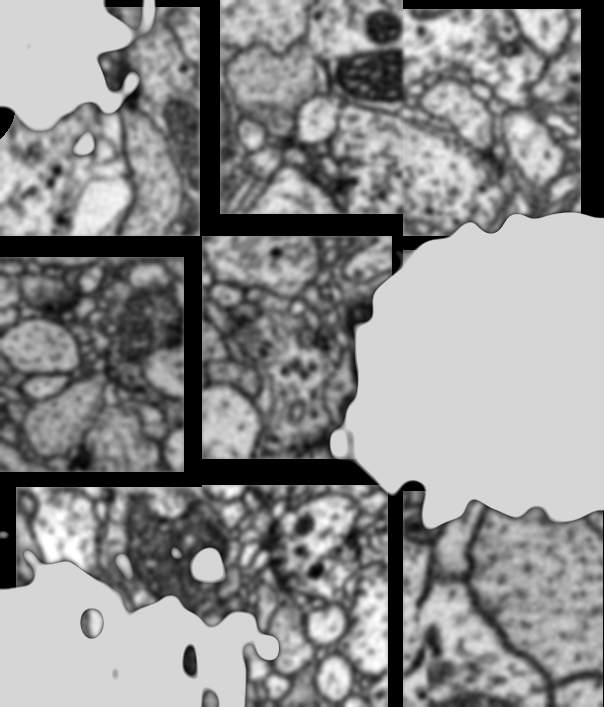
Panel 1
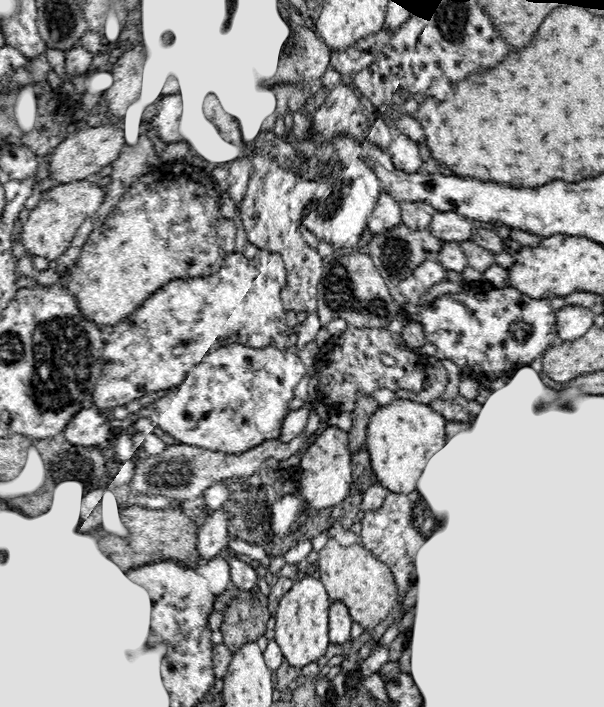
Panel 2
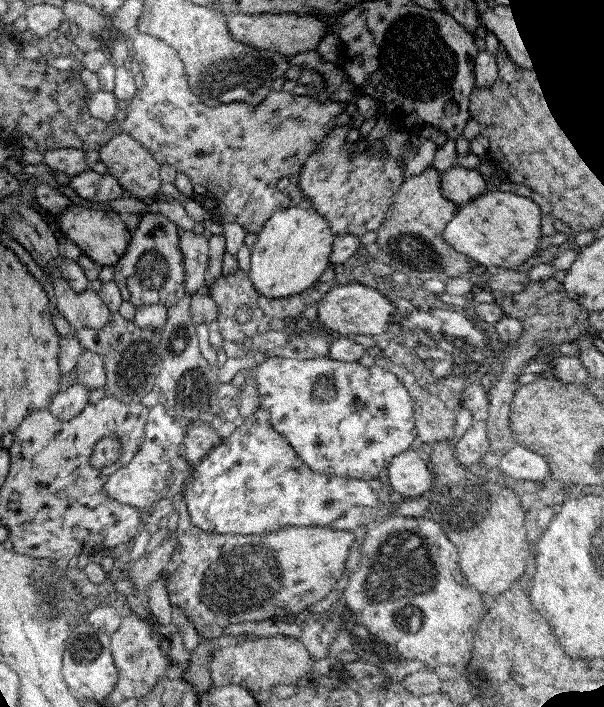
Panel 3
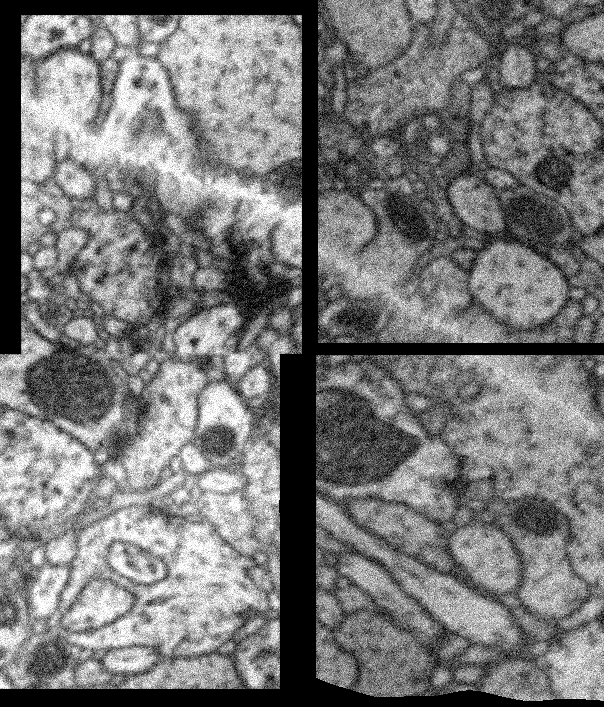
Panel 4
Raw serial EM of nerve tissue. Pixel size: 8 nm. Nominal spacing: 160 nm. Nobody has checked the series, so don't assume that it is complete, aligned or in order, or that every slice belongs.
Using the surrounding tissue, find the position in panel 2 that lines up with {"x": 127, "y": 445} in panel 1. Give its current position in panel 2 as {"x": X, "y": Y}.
{"x": 399, "y": 528}

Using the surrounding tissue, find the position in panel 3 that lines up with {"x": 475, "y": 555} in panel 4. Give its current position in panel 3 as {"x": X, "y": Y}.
{"x": 262, "y": 26}

